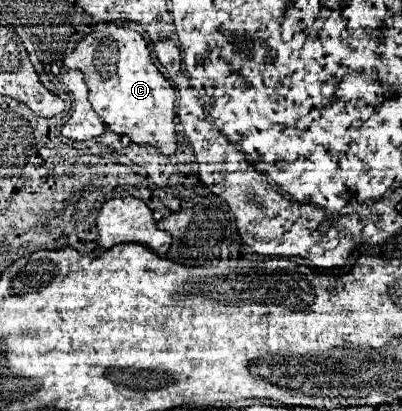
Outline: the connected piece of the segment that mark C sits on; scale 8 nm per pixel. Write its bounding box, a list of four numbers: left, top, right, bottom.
[63,23,175,155]

